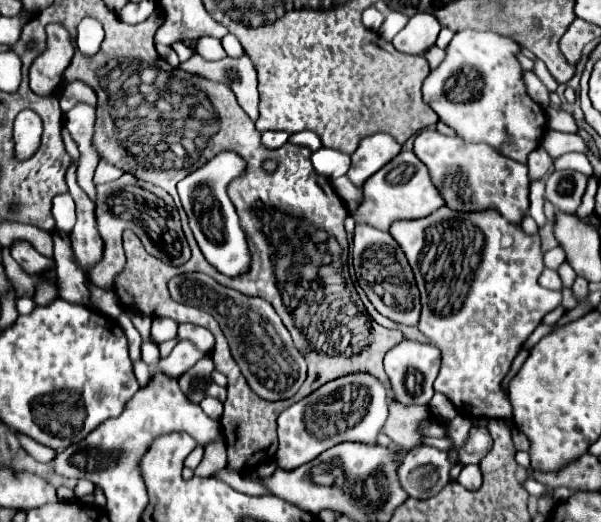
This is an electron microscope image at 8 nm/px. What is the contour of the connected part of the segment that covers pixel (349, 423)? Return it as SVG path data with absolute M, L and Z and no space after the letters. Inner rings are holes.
M353 372L329 380L313 394L279 414L279 450L275 454L277 466L283 470L295 470L341 442L375 444L387 414L387 390L373 374Z

